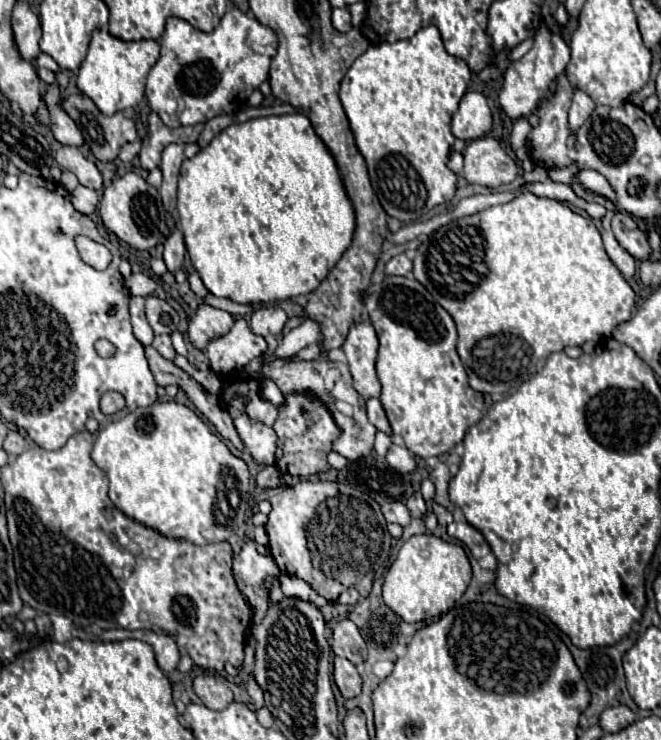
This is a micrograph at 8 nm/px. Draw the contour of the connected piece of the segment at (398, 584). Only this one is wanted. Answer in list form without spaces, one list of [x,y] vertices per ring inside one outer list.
[[[426,532],[420,536],[412,536],[402,544],[384,578],[382,600],[404,622],[414,624],[422,620],[438,620],[456,604],[456,600],[460,600],[470,584],[470,578],[472,568],[466,552],[458,544],[444,542],[442,538]]]

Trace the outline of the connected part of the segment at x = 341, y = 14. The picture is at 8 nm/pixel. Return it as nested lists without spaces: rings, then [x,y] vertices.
[[[334,8],[334,12],[332,12],[332,24],[334,24],[334,28],[336,28],[338,32],[346,34],[346,32],[352,28],[348,8]]]

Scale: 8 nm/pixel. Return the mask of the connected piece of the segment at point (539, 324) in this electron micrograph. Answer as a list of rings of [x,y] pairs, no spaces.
[[[522,192],[518,194],[514,200],[500,204],[500,206],[492,206],[488,210],[482,210],[474,216],[466,216],[460,218],[458,224],[448,224],[440,230],[436,230],[434,234],[430,234],[416,250],[414,256],[414,278],[434,296],[434,300],[454,318],[458,333],[458,341],[456,350],[462,358],[462,364],[466,368],[466,374],[470,378],[470,386],[482,394],[492,394],[492,392],[500,392],[506,394],[512,388],[518,388],[522,382],[526,382],[526,378],[532,378],[538,370],[542,370],[546,358],[552,352],[560,352],[564,350],[564,346],[582,346],[588,340],[604,340],[610,338],[614,326],[626,322],[630,318],[630,310],[634,306],[634,290],[630,288],[630,284],[622,278],[620,270],[612,264],[612,260],[608,258],[604,244],[602,244],[602,236],[598,232],[598,228],[594,226],[594,222],[590,218],[584,218],[576,212],[572,212],[566,204],[550,200],[550,198],[538,198],[532,192]]]

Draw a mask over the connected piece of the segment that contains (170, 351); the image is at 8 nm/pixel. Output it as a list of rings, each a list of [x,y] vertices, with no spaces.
[[[160,334],[160,336],[154,336],[154,340],[152,340],[152,346],[164,356],[164,358],[168,358],[168,360],[174,360],[174,356],[176,356],[176,350],[174,350],[174,346],[172,346],[172,340],[170,340],[170,336],[168,334]]]

